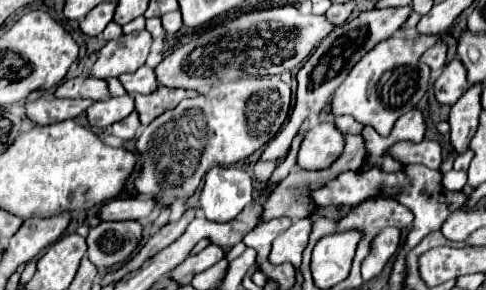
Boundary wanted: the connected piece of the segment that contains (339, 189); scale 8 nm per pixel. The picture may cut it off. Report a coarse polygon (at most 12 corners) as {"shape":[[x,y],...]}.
{"shape":[[344,172],[312,192],[316,206],[358,204],[406,186],[402,172]]}

